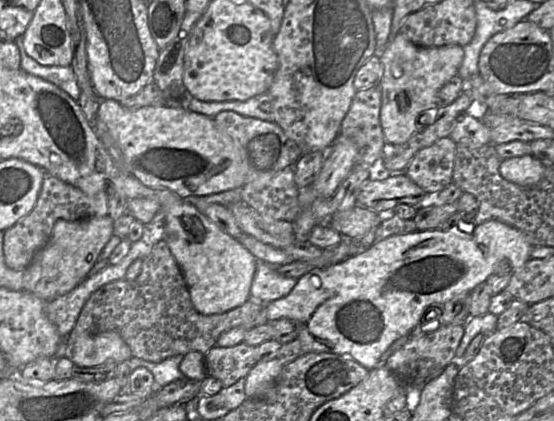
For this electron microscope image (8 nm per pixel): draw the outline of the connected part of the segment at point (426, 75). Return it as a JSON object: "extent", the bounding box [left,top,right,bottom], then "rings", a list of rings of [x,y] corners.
{"extent":[377,33,464,148],"rings":[[[399,33],[377,53],[383,68],[378,81],[382,93],[380,123],[389,148],[404,144],[416,132],[434,122],[438,92],[458,74],[464,59],[464,47],[458,44],[417,46]]]}

